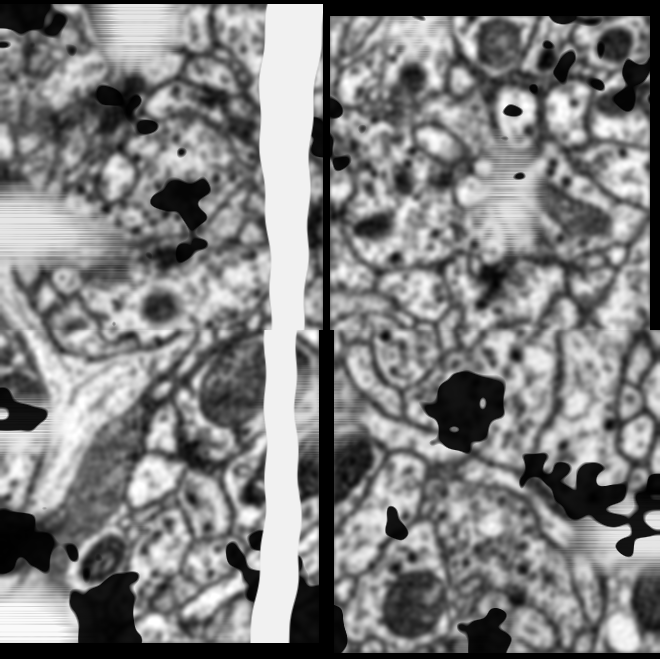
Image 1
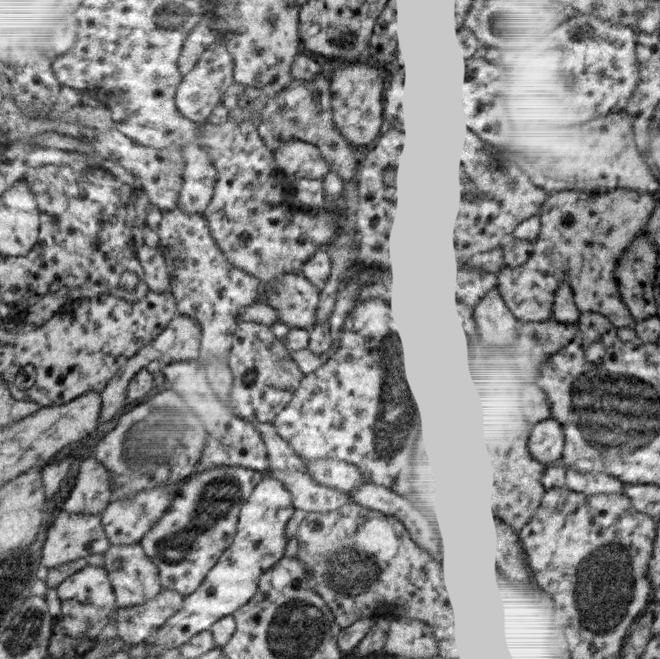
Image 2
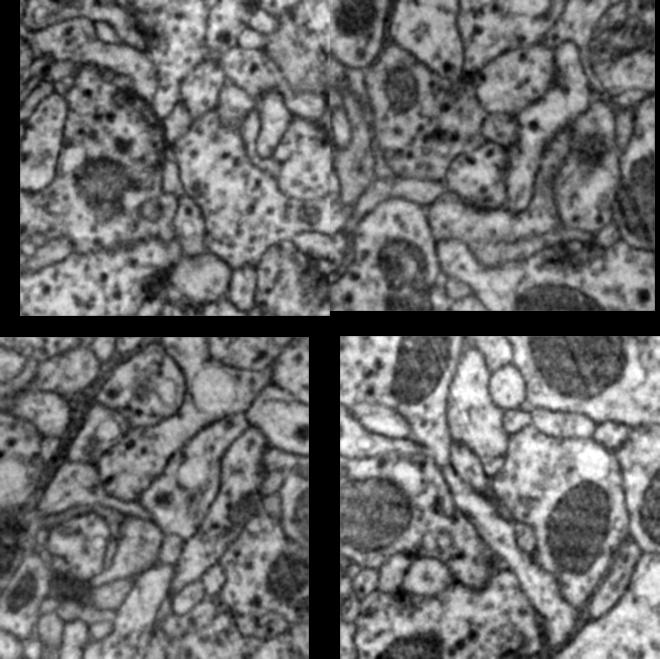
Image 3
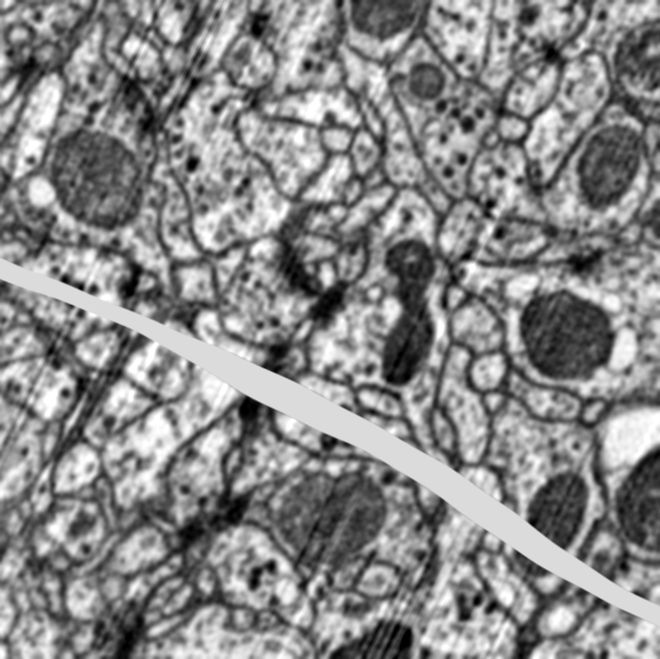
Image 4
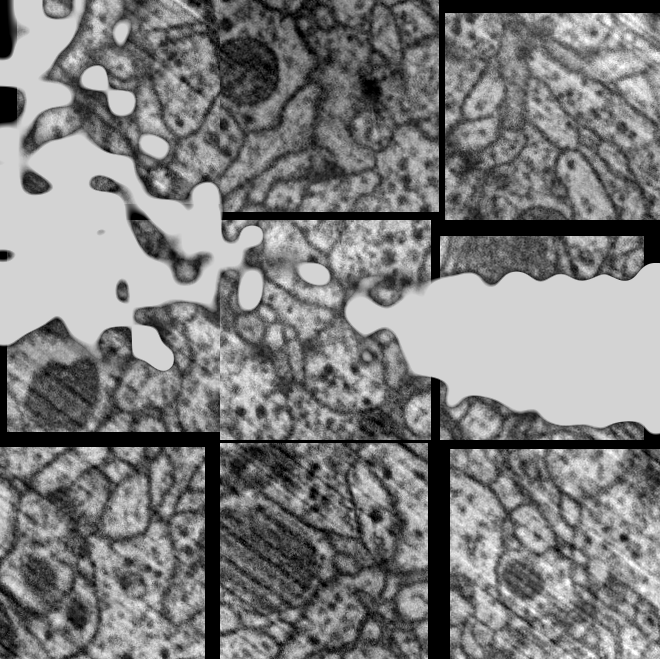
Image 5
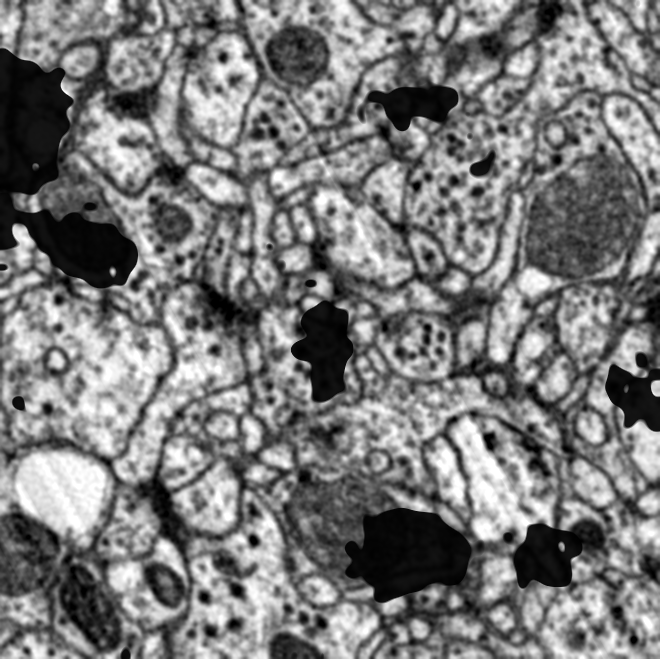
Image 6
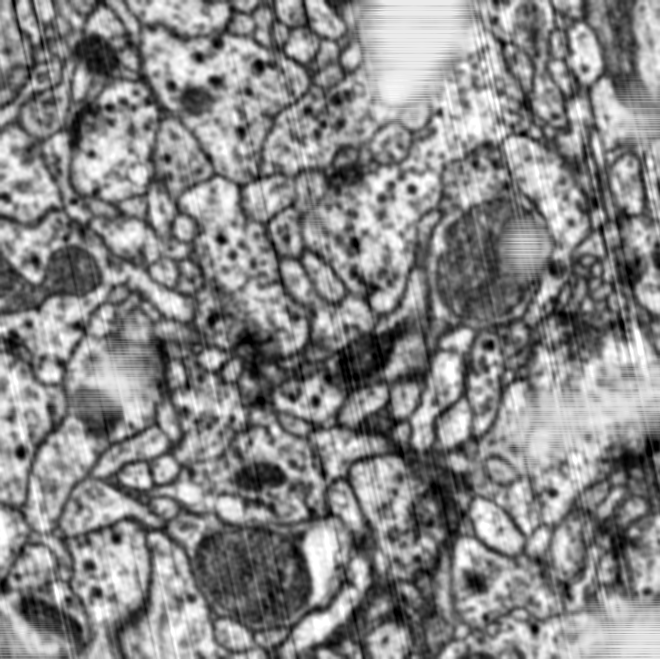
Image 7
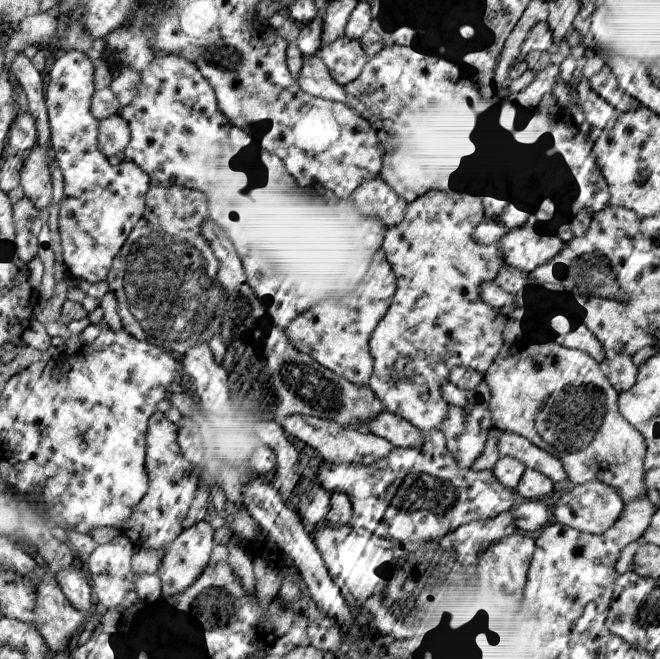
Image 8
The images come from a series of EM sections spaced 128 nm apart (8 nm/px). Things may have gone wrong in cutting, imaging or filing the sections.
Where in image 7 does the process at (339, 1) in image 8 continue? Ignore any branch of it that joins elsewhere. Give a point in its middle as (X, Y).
(322, 19)

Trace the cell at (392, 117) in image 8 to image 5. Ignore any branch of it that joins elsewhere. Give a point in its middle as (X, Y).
(254, 59)

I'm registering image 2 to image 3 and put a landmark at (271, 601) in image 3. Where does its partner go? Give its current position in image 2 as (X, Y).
(278, 655)

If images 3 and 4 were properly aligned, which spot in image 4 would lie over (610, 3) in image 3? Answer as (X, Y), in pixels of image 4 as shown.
(640, 18)

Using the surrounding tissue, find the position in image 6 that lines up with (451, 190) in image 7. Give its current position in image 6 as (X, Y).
(552, 146)

